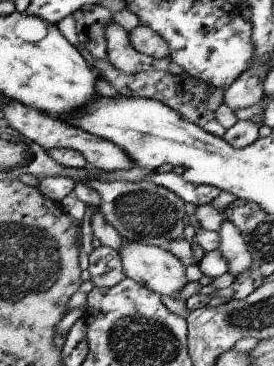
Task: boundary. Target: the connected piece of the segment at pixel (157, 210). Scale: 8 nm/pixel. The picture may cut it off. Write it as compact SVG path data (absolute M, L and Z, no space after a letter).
M93 179L83 181L90 188L95 189L100 197L97 211L103 219L120 235L131 242L141 242L147 245L156 245L165 249L165 243L173 238L182 237L182 231L191 220L185 212L184 201L164 187L153 185L149 181L100 182Z

